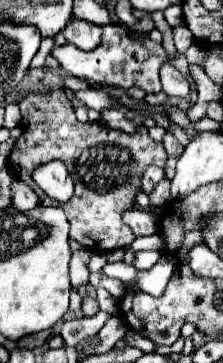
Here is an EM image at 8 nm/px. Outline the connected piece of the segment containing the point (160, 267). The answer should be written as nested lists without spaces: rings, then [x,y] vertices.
[[[163,255],[161,263],[157,263],[149,271],[137,271],[135,267],[123,265],[119,261],[119,263],[107,263],[103,267],[103,273],[109,275],[109,277],[121,279],[125,285],[137,285],[141,291],[145,291],[145,293],[149,293],[153,297],[159,297],[159,295],[165,293],[165,287],[169,283],[175,267],[177,267],[175,259]]]

